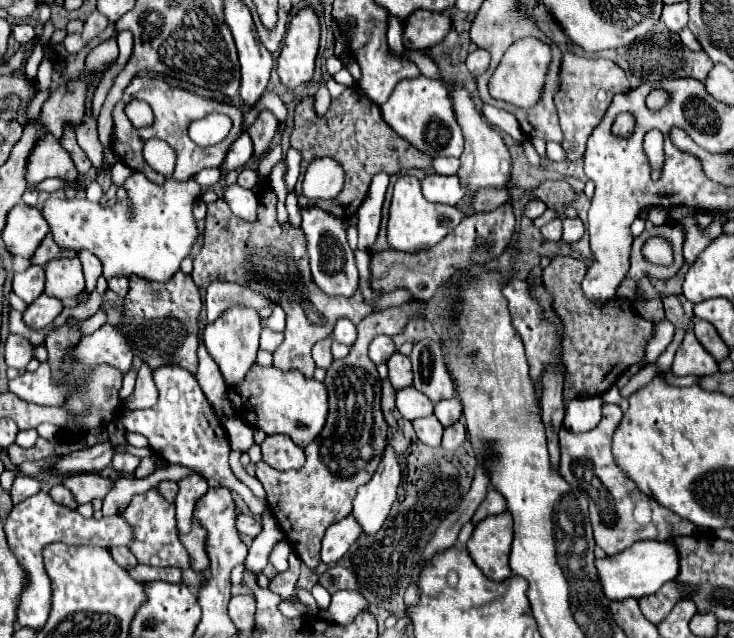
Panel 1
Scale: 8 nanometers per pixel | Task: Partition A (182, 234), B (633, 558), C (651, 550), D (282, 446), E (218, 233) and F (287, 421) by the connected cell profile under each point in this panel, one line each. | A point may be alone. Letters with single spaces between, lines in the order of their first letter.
A
B C
D
E
F

